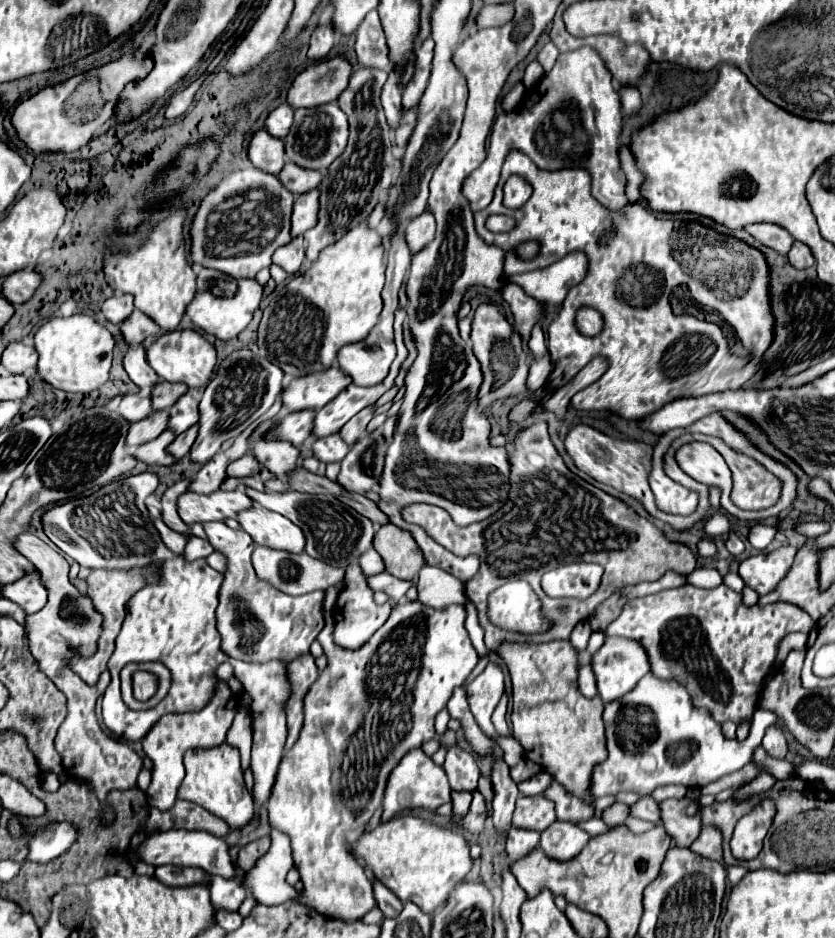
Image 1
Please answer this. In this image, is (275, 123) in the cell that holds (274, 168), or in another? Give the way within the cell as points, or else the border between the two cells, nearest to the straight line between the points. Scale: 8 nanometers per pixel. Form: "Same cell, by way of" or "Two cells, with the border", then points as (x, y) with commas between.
Two cells, with the border (261, 126), (267, 132), (269, 132), (270, 135), (273, 135), (276, 139), (284, 140)

